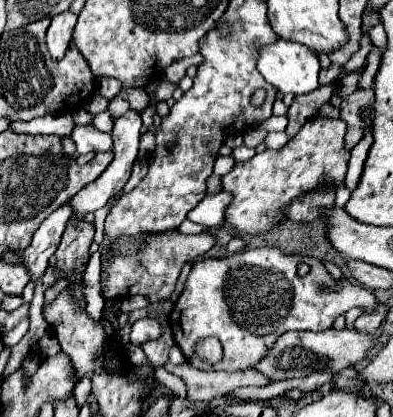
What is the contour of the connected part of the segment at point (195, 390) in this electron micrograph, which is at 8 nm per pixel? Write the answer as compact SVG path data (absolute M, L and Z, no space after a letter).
M166 363L164 369L168 373L178 375L188 389L188 399L190 401L210 401L218 397L228 397L234 389L238 387L262 387L270 383L270 379L258 371L238 371L238 373L226 373L226 371L200 371L194 369L192 365L172 365Z

